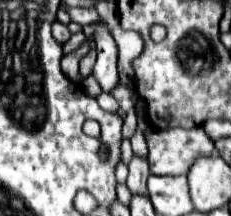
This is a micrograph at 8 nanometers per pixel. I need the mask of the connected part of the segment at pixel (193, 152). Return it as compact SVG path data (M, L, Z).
M149 128L145 132L145 140L151 172L187 174L189 166L199 156L211 156L215 152L215 144L203 128Z

